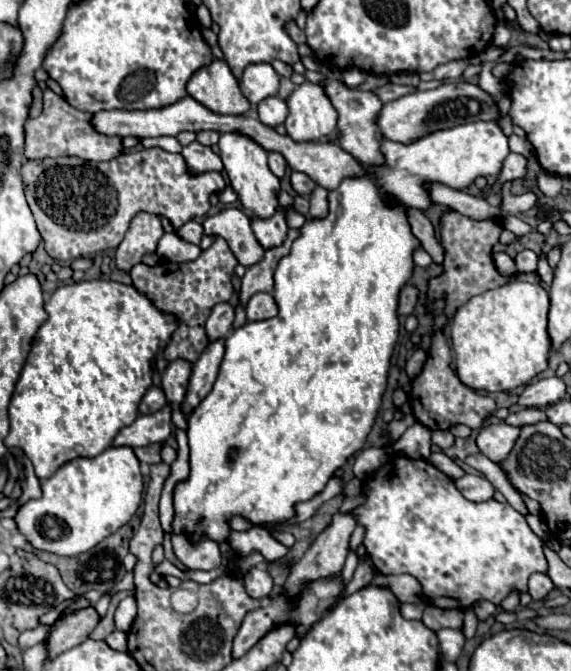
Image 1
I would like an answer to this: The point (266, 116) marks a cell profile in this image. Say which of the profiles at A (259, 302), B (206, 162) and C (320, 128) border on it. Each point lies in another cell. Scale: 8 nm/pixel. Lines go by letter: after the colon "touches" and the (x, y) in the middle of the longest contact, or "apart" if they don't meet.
A: apart
B: apart
C: touches (288, 111)

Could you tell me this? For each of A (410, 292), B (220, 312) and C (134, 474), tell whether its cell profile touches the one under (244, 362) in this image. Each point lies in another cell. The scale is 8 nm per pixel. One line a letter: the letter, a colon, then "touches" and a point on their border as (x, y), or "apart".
A: touches (398, 297)
B: touches (229, 333)
C: apart

